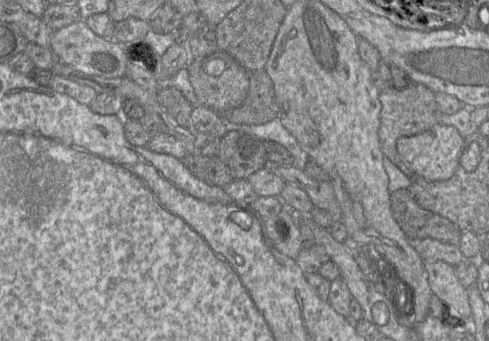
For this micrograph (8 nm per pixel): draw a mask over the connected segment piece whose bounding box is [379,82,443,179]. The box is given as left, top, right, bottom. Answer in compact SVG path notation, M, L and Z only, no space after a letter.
M410 82L410 84L401 89L387 87L379 93L381 102L379 140L383 154L397 166L409 178L413 178L415 173L403 160L397 151L397 140L402 136L412 136L430 129L439 123L439 118L443 114L435 100L435 92L423 84Z

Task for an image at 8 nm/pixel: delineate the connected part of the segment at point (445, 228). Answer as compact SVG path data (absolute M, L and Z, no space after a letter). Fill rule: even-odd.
M408 188L390 193L393 216L408 238L432 238L458 245L462 230L449 219L418 205Z

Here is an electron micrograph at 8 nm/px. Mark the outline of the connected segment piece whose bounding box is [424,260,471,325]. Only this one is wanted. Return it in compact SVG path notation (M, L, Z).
M441 260L424 261L424 266L432 293L446 306L445 316L463 325L471 316L471 307L467 288L459 281L454 266Z

